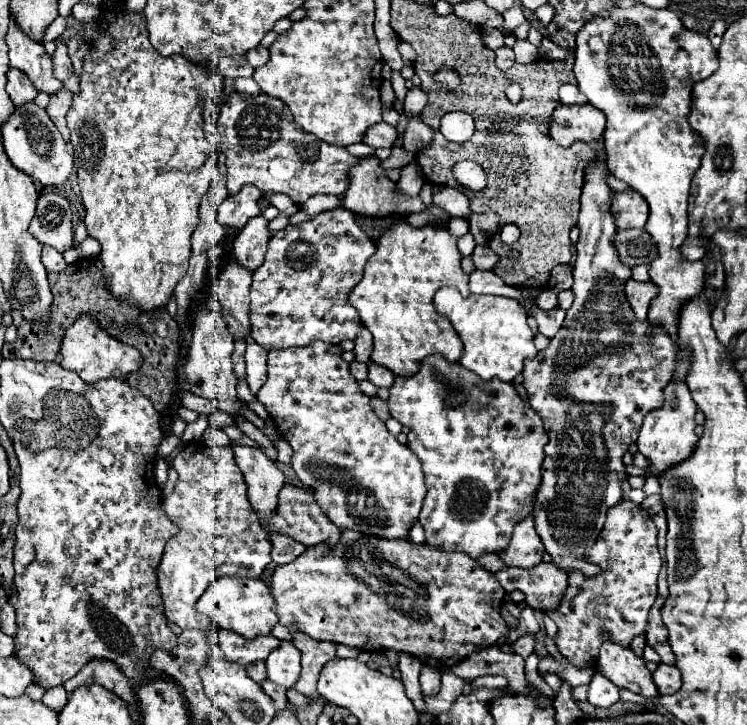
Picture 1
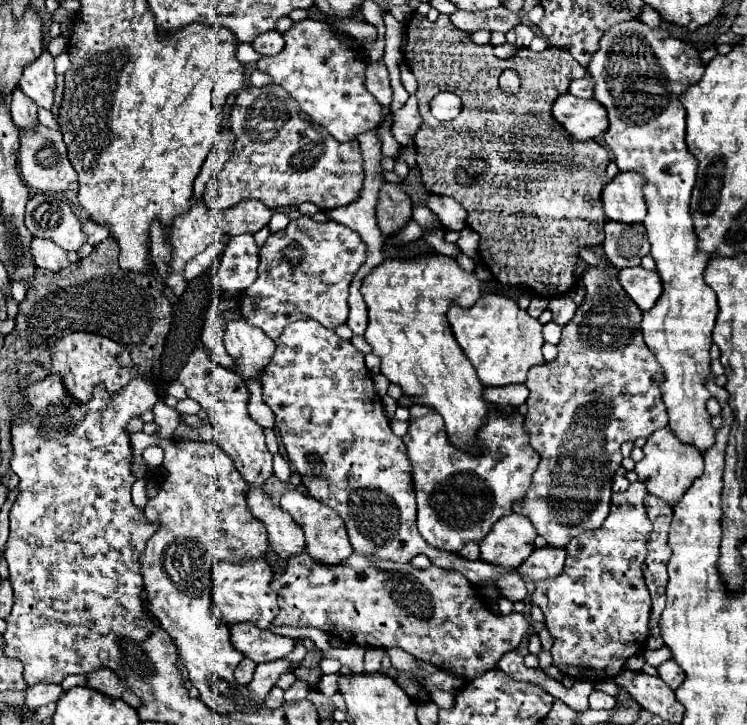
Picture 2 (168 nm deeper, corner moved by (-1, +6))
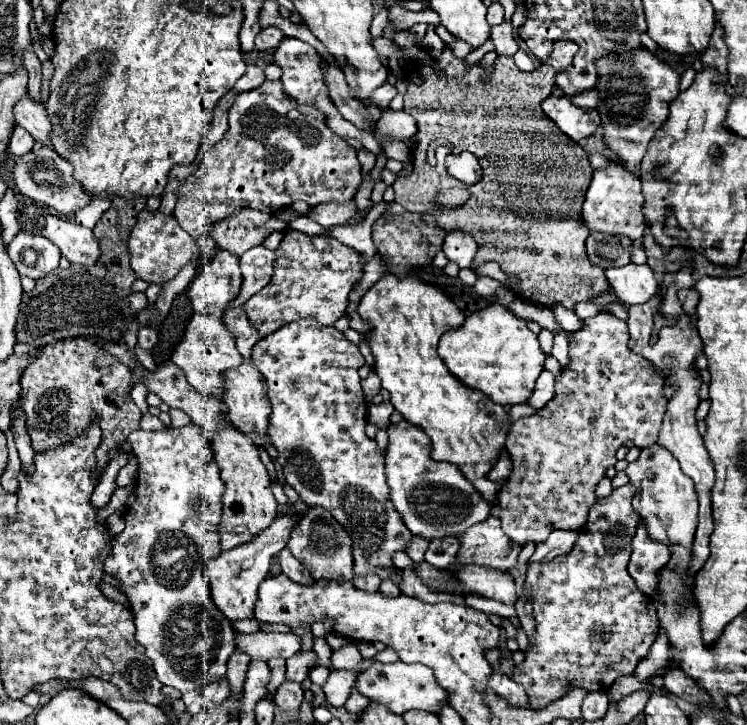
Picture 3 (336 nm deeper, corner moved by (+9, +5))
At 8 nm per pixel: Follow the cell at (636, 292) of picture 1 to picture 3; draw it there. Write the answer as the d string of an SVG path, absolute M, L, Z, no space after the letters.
M626 264L622 268L608 268L606 278L616 298L626 306L644 304L660 290L654 270L648 264Z

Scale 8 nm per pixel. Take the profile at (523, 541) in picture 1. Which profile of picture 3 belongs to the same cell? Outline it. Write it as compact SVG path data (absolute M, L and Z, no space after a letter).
M490 516L486 522L474 524L470 530L458 534L458 540L460 564L480 564L504 572L516 566L516 558L522 550L514 540L508 540L496 516Z

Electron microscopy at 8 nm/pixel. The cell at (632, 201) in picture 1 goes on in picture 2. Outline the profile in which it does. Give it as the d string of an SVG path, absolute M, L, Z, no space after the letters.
M636 171L618 173L602 189L600 199L604 215L626 225L642 223L646 215L646 197L642 193L644 183L646 179L642 179L642 175Z

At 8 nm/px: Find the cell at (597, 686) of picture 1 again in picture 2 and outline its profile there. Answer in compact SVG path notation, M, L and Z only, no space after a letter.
M592 691L590 695L590 709L612 709L616 705L616 699L602 693L602 691Z

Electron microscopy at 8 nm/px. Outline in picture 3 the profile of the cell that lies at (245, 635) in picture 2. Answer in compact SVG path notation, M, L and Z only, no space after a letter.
M236 634L236 650L248 654L250 658L270 660L270 658L290 658L300 650L300 638L296 634Z

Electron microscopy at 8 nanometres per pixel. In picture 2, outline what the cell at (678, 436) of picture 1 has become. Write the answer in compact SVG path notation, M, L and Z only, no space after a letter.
M666 427L648 437L644 445L644 459L636 463L634 471L638 473L638 479L646 485L648 493L656 495L658 499L674 507L682 499L682 495L688 491L688 487L702 475L704 461L702 461L702 455L694 447L680 443L680 439L676 439L676 435L672 435L672 431L668 431Z

